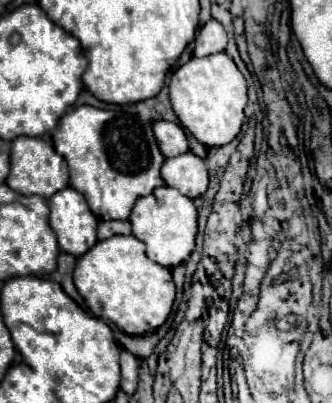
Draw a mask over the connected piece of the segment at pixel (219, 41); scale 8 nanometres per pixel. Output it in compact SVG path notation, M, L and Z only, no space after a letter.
M209 20L199 30L199 36L195 40L193 56L205 57L209 54L217 54L217 52L223 52L225 46L227 46L227 34L225 34L223 24L219 24L217 20Z

